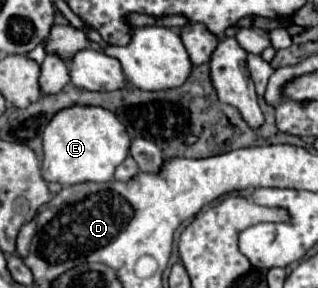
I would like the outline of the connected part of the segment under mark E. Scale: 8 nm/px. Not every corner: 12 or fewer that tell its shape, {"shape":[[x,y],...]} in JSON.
{"shape":[[63,109],[43,133],[45,181],[111,181],[131,137],[107,109]]}

